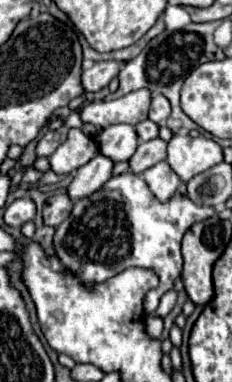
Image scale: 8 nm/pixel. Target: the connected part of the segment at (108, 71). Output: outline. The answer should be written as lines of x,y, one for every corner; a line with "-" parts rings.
100,61
100,63
94,63
90,69
86,69
82,73
84,93
96,93
96,91
108,87
108,83
114,77
118,77
118,71
120,71
120,63
116,63
116,61

